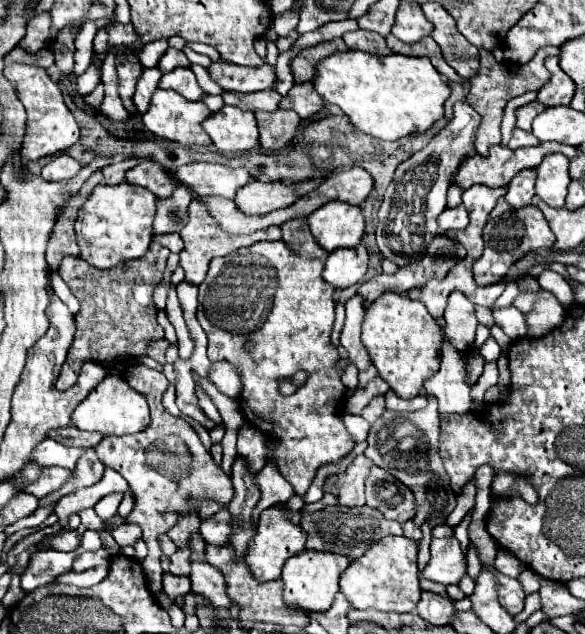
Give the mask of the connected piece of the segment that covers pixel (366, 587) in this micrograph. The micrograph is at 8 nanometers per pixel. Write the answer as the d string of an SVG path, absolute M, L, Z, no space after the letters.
M386 536L380 542L374 542L368 552L352 560L340 576L342 594L358 610L376 608L382 612L412 612L422 594L418 584L416 552L418 542L406 536Z

